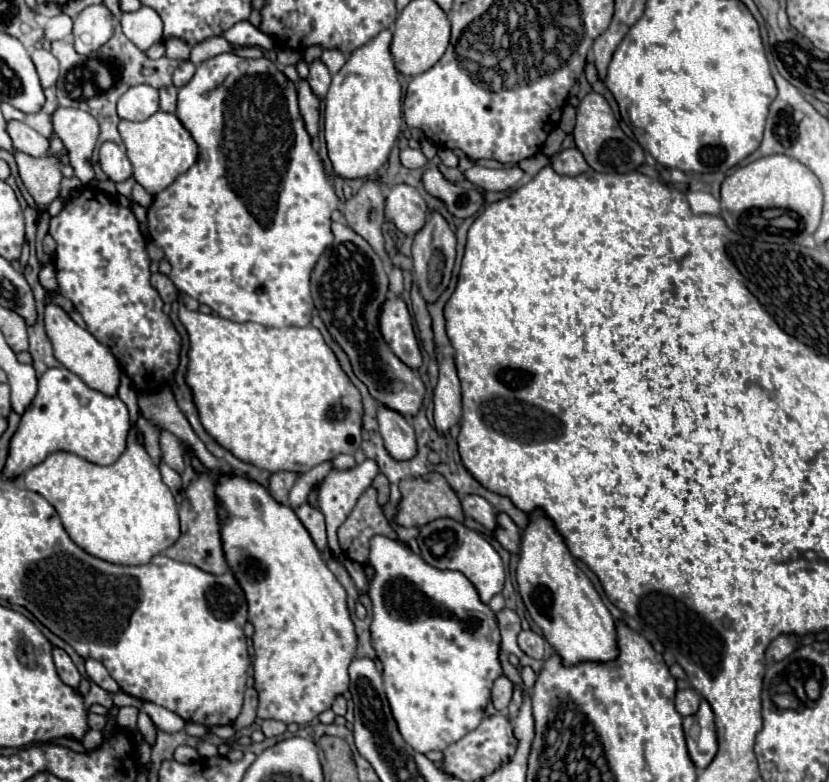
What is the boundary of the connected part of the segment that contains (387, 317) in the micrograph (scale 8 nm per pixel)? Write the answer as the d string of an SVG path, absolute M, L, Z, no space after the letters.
M391 295L385 299L385 305L381 305L379 325L381 325L381 335L385 337L389 349L393 349L393 353L405 365L409 365L411 369L419 369L423 359L411 325L411 315L401 297Z

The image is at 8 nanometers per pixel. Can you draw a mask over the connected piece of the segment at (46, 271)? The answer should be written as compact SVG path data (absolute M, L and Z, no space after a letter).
M47 263L47 265L41 267L39 279L41 279L41 285L43 285L45 289L57 291L57 279L55 279L55 267L53 267L53 263Z

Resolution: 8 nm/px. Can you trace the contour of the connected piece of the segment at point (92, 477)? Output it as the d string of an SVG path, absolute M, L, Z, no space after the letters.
M133 429L129 433L129 445L125 453L119 457L117 463L109 467L89 463L83 457L67 451L55 451L45 461L31 467L25 473L23 481L29 491L43 495L55 507L69 537L89 555L99 557L103 561L119 565L143 565L149 563L151 557L159 555L169 545L173 545L179 537L179 515L175 499L169 487L161 481L159 467L149 459L147 451L135 441Z

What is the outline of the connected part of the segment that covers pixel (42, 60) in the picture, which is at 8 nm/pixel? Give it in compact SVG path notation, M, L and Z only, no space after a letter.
M35 49L31 53L31 59L33 59L33 65L35 65L37 75L41 79L41 85L51 87L59 75L59 61L47 49Z

